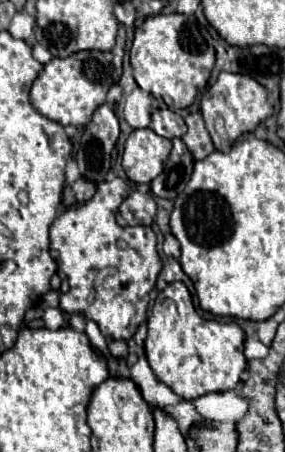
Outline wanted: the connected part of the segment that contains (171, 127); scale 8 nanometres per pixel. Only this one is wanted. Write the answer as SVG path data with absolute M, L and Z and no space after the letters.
M155 109L151 113L151 119L153 119L151 129L161 137L173 139L173 137L181 137L187 131L183 117L170 109Z

